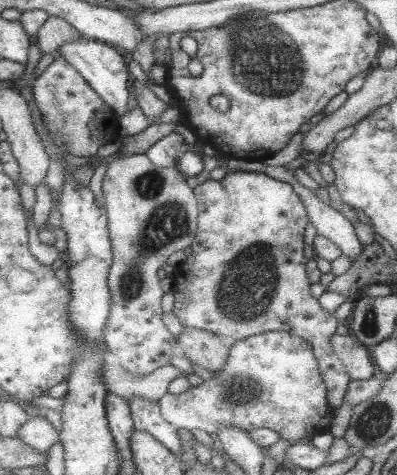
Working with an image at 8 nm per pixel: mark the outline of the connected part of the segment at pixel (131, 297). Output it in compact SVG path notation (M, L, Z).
M136 154L128 157L109 158L107 173L102 182L102 190L106 191L106 206L111 219L111 237L115 243L115 261L109 278L112 287L112 312L108 321L108 338L112 352L116 352L124 366L130 372L146 377L170 365L174 358L176 336L164 322L164 306L162 300L166 290L162 286L162 278L158 276L160 268L170 260L178 250L190 248L197 241L200 232L201 208L196 189L188 184L187 174L178 167L161 167L154 163L148 154Z

